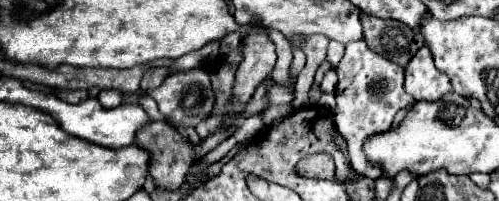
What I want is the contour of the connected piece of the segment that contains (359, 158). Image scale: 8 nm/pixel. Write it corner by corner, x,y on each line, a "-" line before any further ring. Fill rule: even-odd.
355,41
345,47
345,55
335,67
335,71
339,75
335,91
336,128
347,141
349,160
353,169
371,179
377,179
381,177
381,171
375,163
369,163
369,159
365,159
363,143
365,139
369,139
369,135
389,131
395,113
413,103
413,97
409,97
409,93
403,89
403,67
377,55
373,49
365,45
365,41

